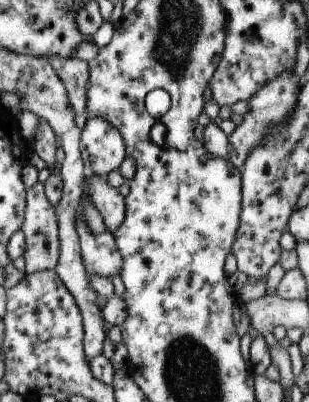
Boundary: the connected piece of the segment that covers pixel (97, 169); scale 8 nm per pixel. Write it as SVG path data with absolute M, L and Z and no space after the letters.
M88 118L79 137L79 152L84 176L104 178L125 157L125 147L119 131L102 118Z

